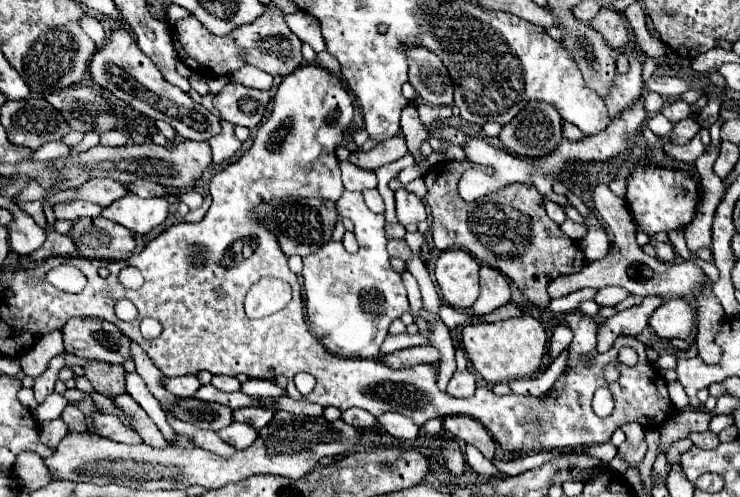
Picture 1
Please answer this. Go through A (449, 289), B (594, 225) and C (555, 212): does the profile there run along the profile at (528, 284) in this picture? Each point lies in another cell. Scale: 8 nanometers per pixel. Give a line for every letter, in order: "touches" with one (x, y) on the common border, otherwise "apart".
A: touches (464, 250)
B: touches (582, 251)
C: touches (548, 214)

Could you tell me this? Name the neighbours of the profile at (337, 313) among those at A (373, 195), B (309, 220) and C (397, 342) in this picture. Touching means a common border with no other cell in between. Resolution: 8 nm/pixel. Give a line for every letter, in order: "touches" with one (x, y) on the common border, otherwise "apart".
A: touches (368, 206)
B: touches (317, 248)
C: touches (380, 344)

